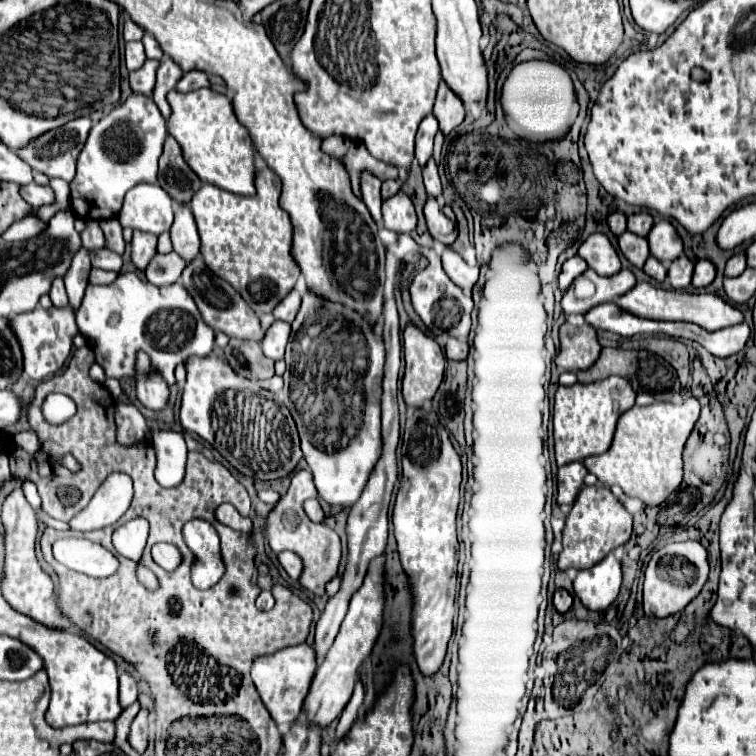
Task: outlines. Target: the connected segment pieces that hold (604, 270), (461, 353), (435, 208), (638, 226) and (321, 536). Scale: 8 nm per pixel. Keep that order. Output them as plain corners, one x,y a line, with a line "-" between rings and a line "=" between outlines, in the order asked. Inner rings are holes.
592,233
580,245
578,255
588,263
590,269
594,269
596,273
602,273
602,275
614,275
614,273
618,273
618,269
622,269
620,257
618,257
616,249
612,247
606,233
=
450,337
450,339
446,341
444,351
446,351
446,357
448,357
448,359
464,361
464,359
466,359
466,355
468,355
468,343
460,343
458,339
=
428,199
426,207
424,207
424,215
426,215
426,223
428,223
428,231
430,235
444,243
444,245
452,245
458,237
458,229
456,229
456,215
452,213
452,209
440,207
438,201
=
638,211
628,215
628,231
646,237
650,229
652,229
652,215
648,211
=
310,469
294,471
292,483
288,493
272,507
272,511
266,517
266,541
272,547
272,551
294,551
304,561
304,571
300,575
300,585
312,591
314,595
324,595
326,583
338,573
338,561
340,561
340,537
326,525
314,523
308,519
308,515
302,509
304,499
316,497
316,487
312,481

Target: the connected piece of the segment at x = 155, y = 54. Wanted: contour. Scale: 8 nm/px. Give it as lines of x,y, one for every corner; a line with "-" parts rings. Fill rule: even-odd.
144,33
142,43
144,43
144,49
146,49
146,57
148,57
148,59
156,59
156,61
160,61
160,59
164,57
160,45
154,41
154,37
152,37
150,33

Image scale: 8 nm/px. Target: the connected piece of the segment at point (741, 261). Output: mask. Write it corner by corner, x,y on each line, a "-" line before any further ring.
738,251
726,263
726,277
738,277
744,269
746,269
746,251

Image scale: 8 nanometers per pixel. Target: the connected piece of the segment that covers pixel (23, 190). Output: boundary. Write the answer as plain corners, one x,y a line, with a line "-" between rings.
36,183
20,185
20,195
34,209
38,209
38,207
54,201
54,193
52,193
52,189
48,185
44,185
44,187
42,185
36,185

